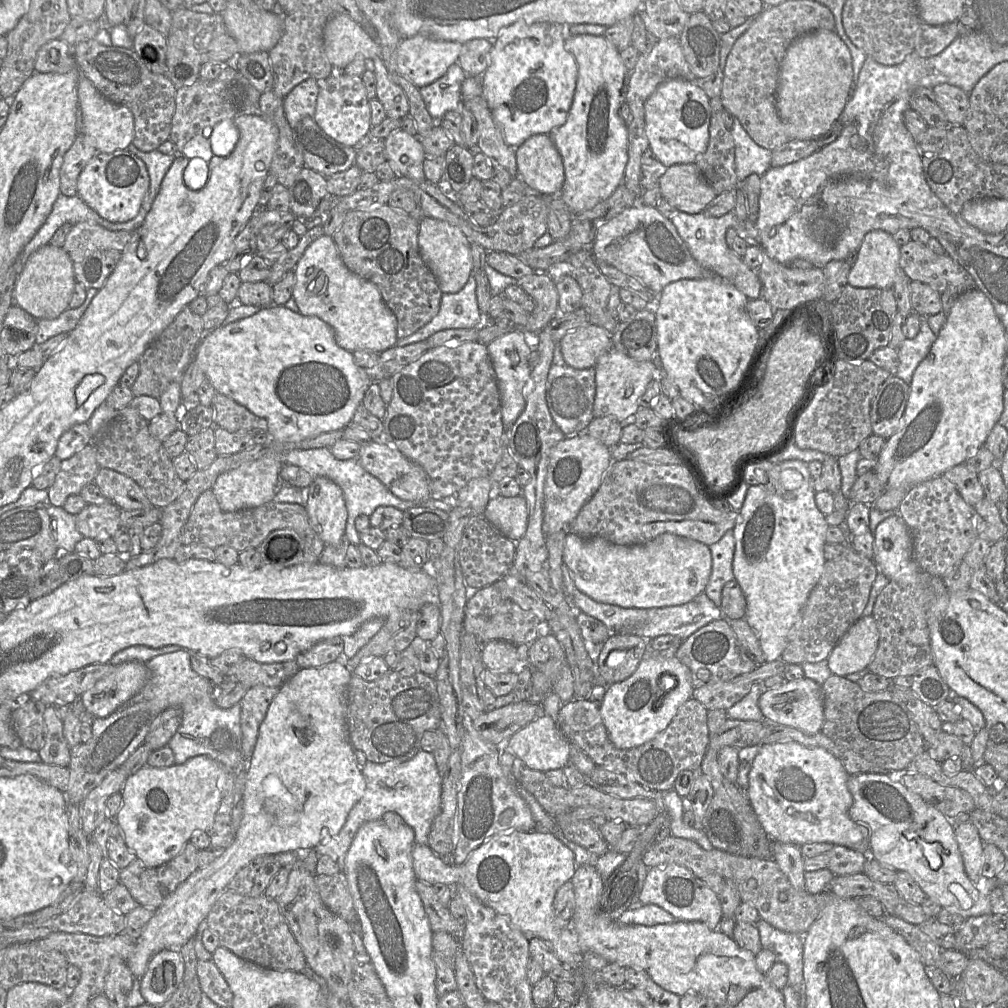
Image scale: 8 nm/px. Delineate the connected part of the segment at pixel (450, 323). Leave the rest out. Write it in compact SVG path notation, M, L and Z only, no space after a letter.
M471 271L465 286L457 293L443 293L438 314L412 335L398 339L396 346L407 346L426 340L431 335L445 329L481 328L493 325L489 314L483 314L476 296L476 279Z

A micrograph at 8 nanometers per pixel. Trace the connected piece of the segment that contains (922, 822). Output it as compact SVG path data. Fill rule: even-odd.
M888 774L851 775L847 786L853 797L853 804L849 809L850 818L856 823L864 823L869 829L869 857L895 871L907 872L927 897L935 900L942 908L958 913L965 919L991 913L991 905L985 891L986 883L982 881L981 887L975 886L965 872L951 820L927 804L919 795L908 790L902 782L893 781Z

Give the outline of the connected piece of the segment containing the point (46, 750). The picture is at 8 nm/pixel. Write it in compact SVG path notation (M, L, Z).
M47 706L44 712L44 743L38 751L45 764L68 767L71 748L64 736L64 725L54 706Z

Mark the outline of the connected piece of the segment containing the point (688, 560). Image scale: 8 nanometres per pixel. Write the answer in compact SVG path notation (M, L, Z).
M567 532L563 561L580 591L598 602L624 608L685 604L704 592L712 569L709 546L670 533L644 544L618 545L601 537L582 538Z

